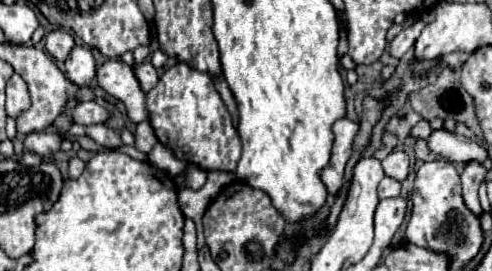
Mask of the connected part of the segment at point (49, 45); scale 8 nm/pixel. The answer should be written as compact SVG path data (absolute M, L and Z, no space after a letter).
M54 29L52 33L48 33L44 47L56 61L66 61L70 51L74 49L74 37L62 29Z

